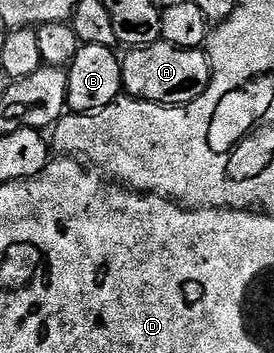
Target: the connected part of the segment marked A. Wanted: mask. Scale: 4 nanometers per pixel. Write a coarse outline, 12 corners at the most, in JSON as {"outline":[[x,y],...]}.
{"outline":[[162,40],[121,58],[137,102],[186,106],[213,78],[208,53]]}

